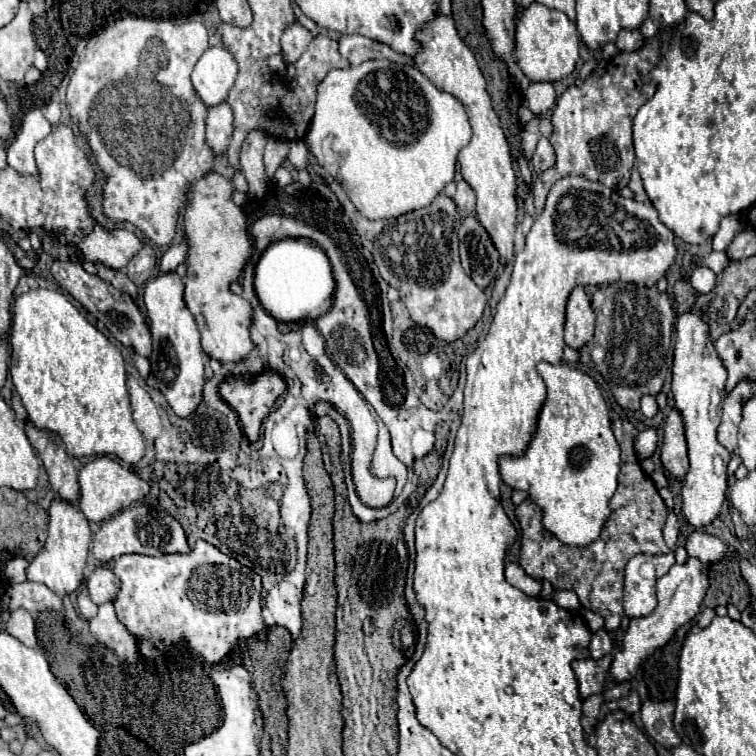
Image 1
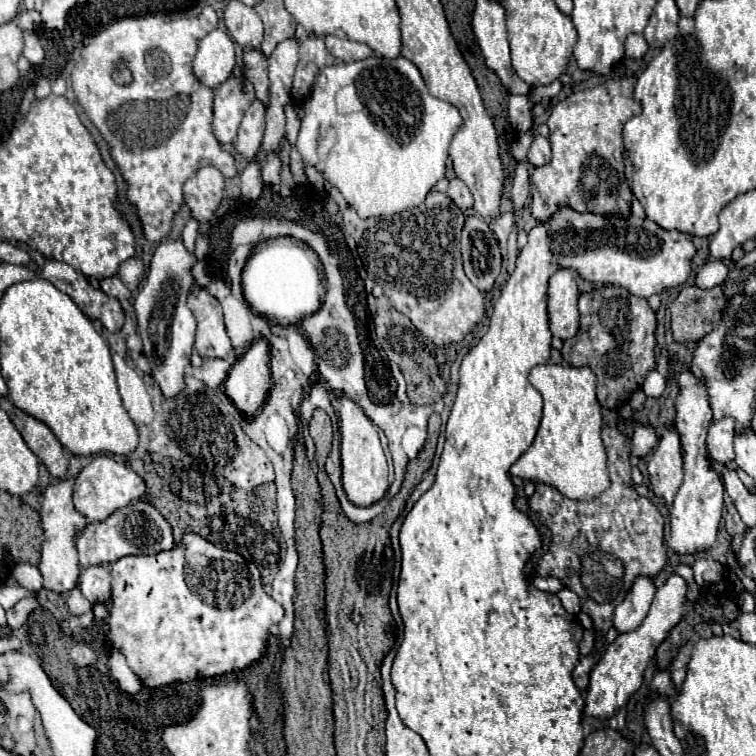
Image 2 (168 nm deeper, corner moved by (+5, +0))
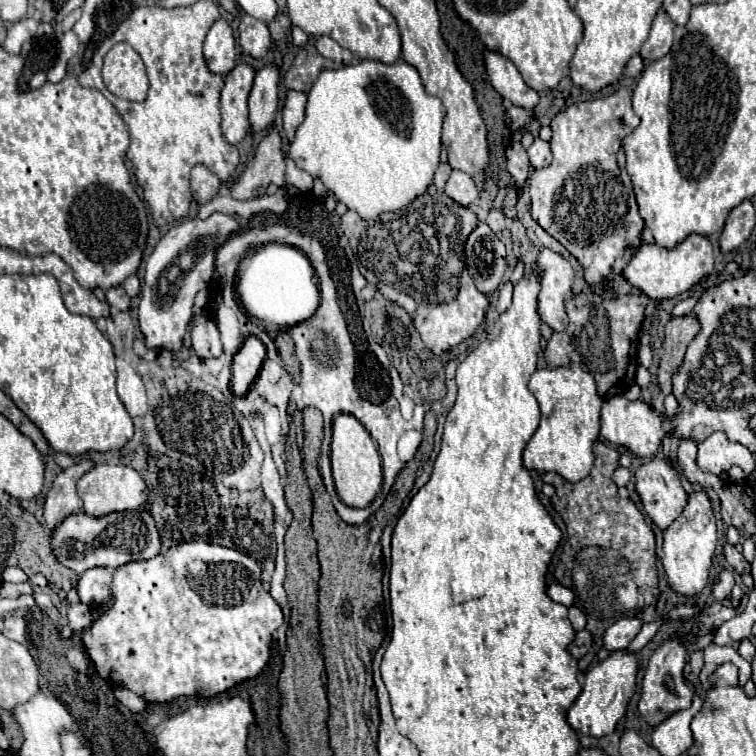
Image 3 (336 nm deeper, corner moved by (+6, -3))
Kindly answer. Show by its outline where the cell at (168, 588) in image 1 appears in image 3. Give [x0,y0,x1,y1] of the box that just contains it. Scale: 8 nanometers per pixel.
[82,540,284,702]

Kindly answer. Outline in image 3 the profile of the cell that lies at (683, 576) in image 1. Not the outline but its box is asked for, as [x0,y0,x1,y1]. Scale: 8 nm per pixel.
[566,650,640,738]

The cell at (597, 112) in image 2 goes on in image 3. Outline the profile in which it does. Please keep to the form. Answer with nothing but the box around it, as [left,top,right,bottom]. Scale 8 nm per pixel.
[530,92,644,286]

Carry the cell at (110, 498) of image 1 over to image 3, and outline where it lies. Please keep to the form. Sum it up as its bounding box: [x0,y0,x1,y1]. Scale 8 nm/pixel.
[78,464,148,518]

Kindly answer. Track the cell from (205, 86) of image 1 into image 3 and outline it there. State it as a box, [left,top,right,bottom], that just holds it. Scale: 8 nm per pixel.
[204,20,236,76]

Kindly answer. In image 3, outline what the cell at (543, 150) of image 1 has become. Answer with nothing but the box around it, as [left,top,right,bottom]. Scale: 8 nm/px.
[528,138,552,168]

